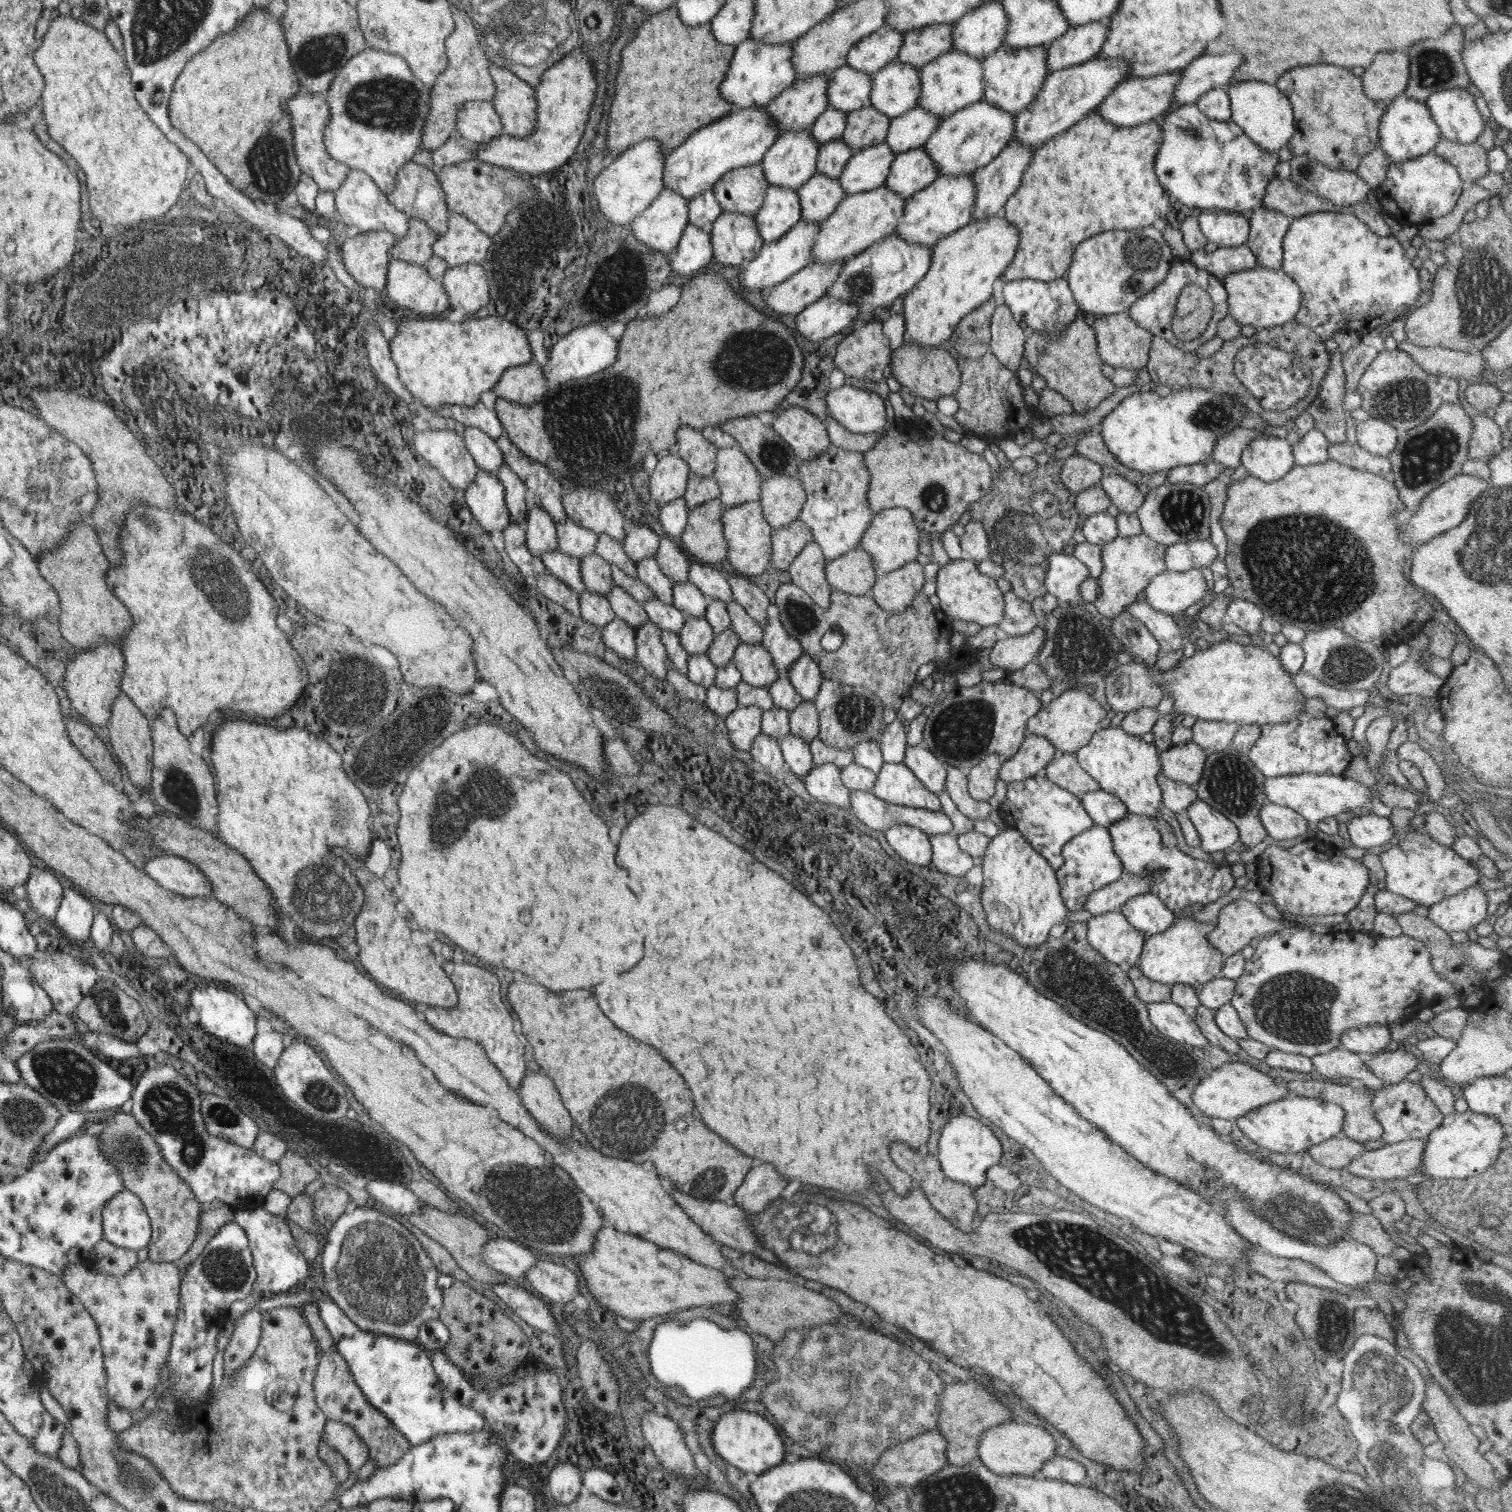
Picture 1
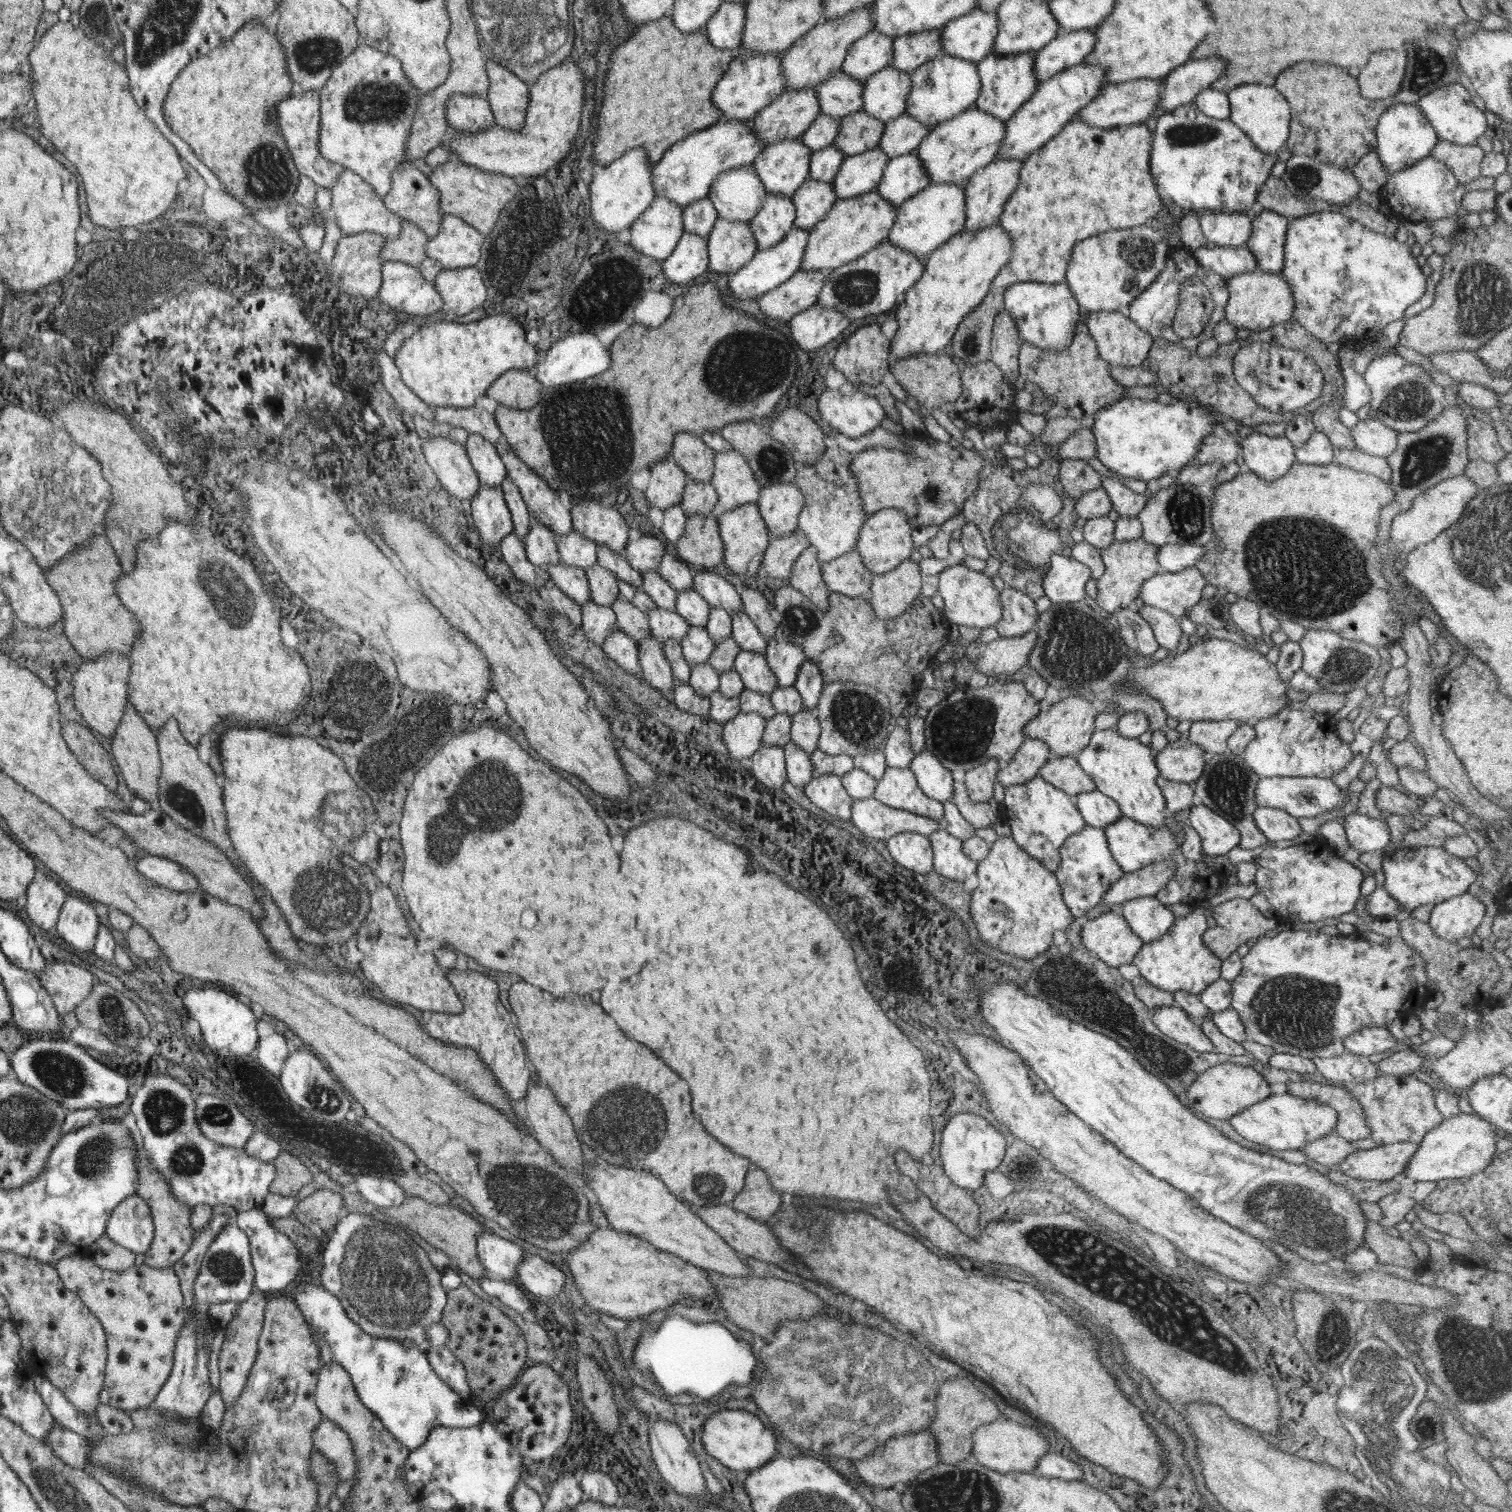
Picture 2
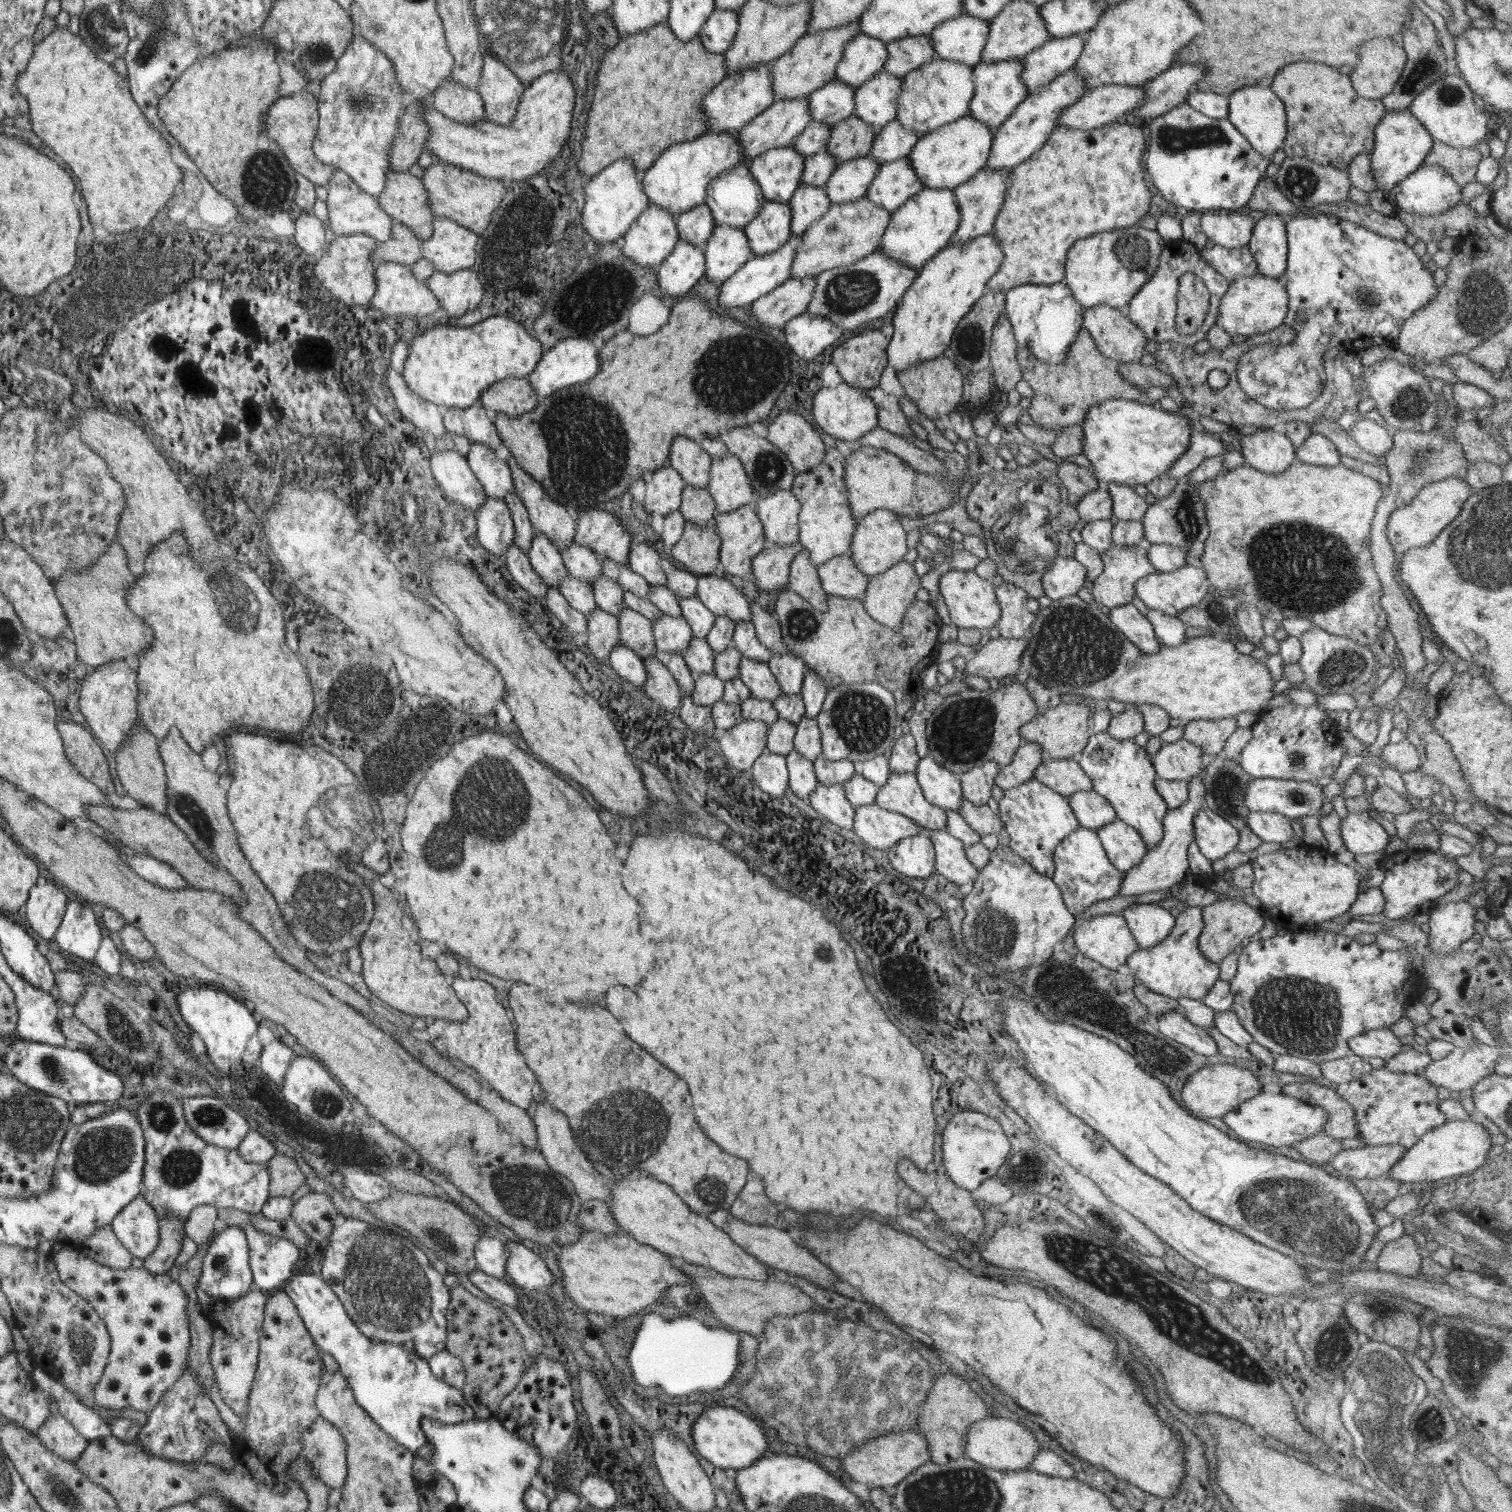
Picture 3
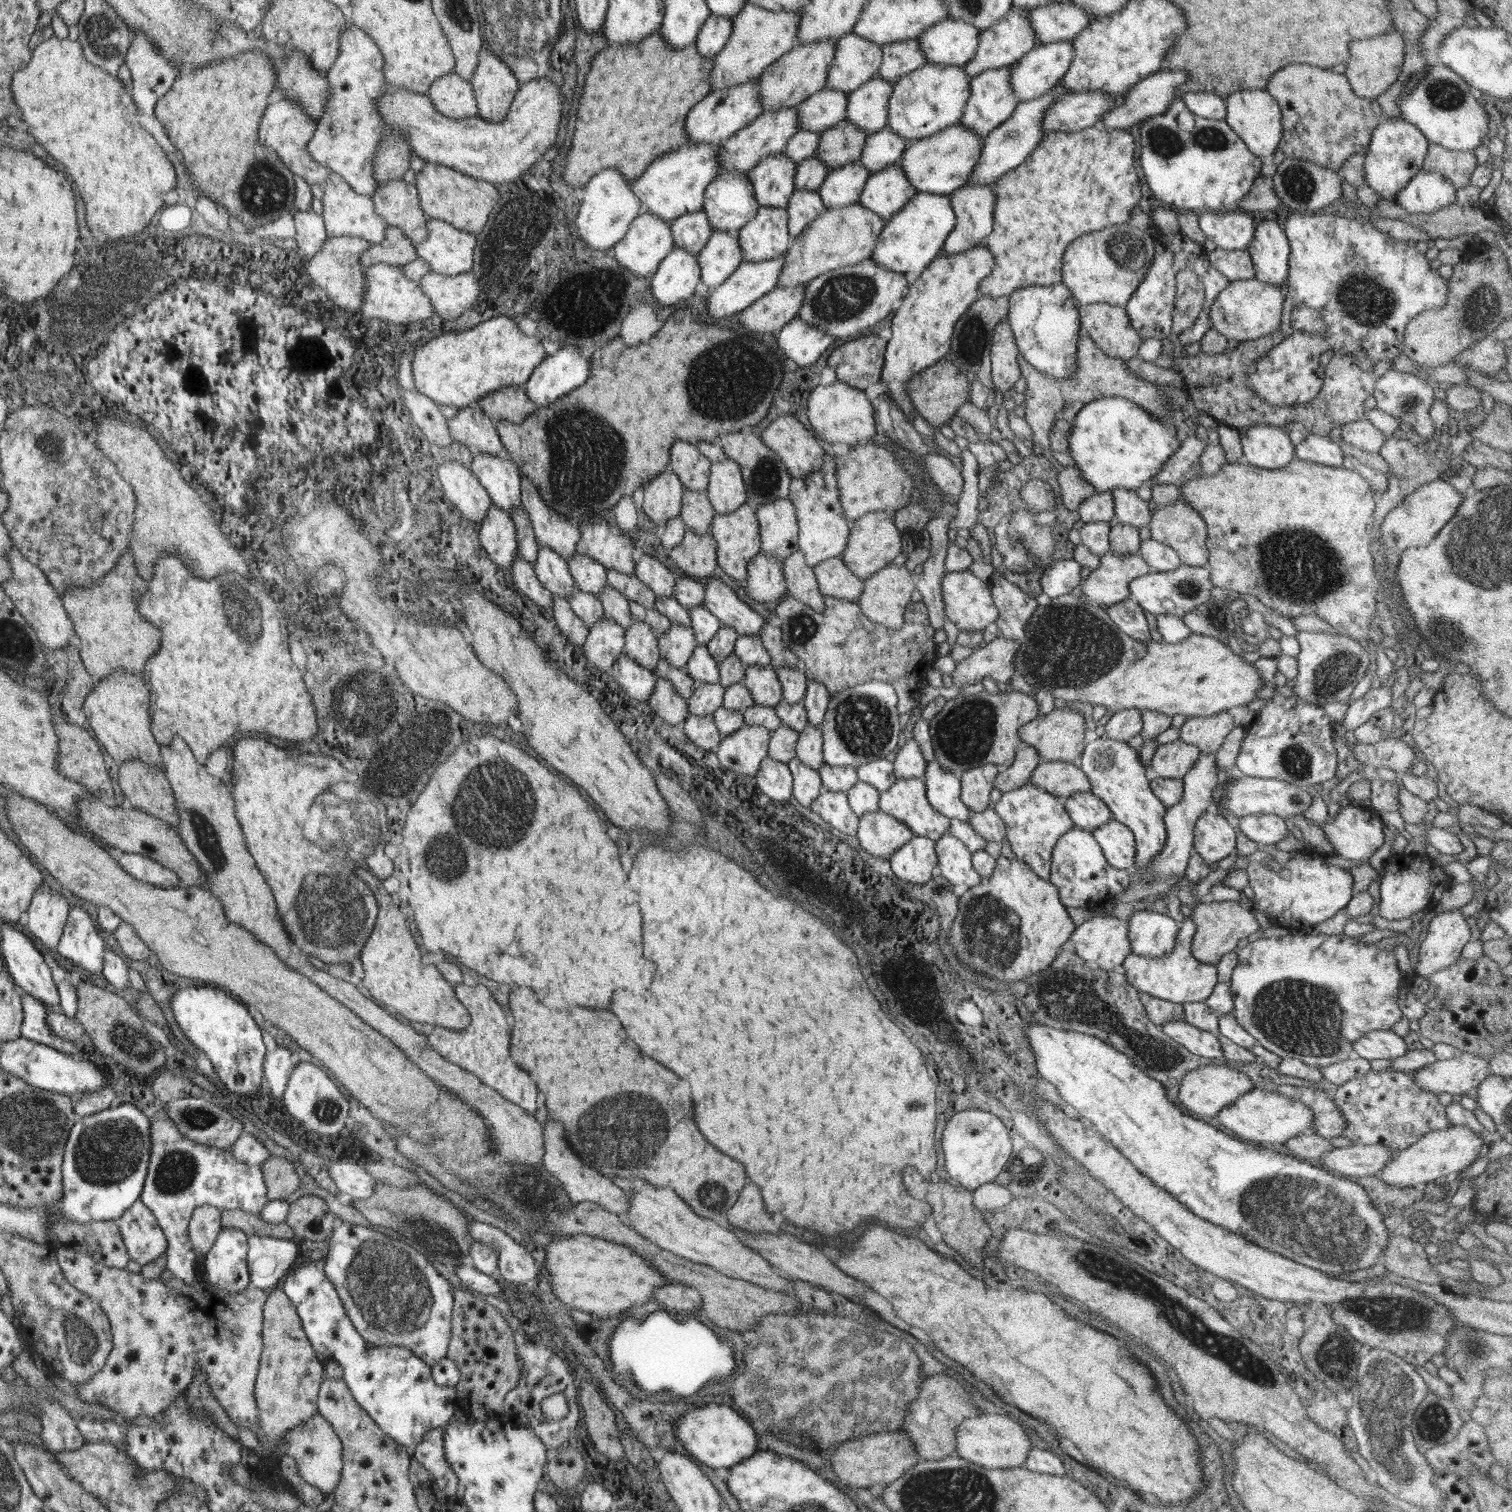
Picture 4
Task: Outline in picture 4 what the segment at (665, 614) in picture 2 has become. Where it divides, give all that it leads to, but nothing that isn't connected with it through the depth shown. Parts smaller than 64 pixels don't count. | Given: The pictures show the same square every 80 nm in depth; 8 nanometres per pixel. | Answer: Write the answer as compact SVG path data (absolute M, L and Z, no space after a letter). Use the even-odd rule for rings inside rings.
M671 622L670 628L657 636L657 641L662 659L668 660L668 664L674 666L674 668L680 668L680 670L684 671L688 670L688 659L692 651L697 647L692 627L685 627L680 623Z

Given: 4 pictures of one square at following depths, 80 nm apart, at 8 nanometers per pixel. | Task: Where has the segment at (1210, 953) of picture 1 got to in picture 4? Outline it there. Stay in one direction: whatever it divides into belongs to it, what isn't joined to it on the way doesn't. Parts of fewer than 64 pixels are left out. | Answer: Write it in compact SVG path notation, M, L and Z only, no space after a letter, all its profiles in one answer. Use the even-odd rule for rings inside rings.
M1182 903L1181 911L1184 914L1184 922L1179 927L1176 942L1168 955L1150 958L1130 953L1126 957L1122 964L1126 971L1124 975L1128 982L1137 988L1138 992L1179 1005L1182 1005L1183 1002L1202 1002L1212 994L1216 983L1218 983L1217 965L1197 961L1192 956L1191 942L1197 931L1196 923L1192 920L1193 909L1194 906Z

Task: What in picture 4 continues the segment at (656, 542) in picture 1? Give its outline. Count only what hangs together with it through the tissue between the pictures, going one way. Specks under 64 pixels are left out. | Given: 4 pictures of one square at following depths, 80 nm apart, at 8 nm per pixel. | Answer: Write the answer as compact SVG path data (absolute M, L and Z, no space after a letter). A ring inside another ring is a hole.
M639 552L635 574L658 598L672 598L676 592L675 575L656 558Z

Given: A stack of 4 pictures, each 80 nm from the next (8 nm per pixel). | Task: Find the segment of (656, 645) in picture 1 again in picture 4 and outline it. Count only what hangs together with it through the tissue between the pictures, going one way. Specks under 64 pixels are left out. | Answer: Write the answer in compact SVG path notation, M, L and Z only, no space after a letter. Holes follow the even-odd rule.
M653 671L656 675L656 686L651 692L651 697L648 700L647 706L650 706L657 713L657 716L662 718L662 721L668 722L672 725L678 724L678 722L685 721L685 716L689 713L689 706L687 705L687 700L683 699L674 688L674 685L665 678L658 677L656 671Z

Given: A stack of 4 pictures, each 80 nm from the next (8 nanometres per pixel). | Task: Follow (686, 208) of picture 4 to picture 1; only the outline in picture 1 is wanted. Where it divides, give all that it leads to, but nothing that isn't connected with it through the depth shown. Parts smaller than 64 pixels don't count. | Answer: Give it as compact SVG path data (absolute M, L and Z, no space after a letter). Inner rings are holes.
M766 106L748 108L748 110L732 110L727 117L723 117L711 125L704 126L703 129L696 130L682 145L667 154L667 164L664 167L664 186L668 190L674 190L676 194L680 194L680 198L686 198L690 202L700 194L713 190L716 183L718 183L718 179L724 176L726 172L760 163L761 158L770 150L778 137L778 128L768 120Z

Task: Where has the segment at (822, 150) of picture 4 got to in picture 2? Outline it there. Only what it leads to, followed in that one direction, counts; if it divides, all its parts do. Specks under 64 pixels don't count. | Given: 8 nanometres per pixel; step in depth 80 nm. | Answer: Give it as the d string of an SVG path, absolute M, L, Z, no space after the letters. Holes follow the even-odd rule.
M864 111L848 114L839 121L836 145L846 157L862 154L879 146L884 133L884 122L872 118Z

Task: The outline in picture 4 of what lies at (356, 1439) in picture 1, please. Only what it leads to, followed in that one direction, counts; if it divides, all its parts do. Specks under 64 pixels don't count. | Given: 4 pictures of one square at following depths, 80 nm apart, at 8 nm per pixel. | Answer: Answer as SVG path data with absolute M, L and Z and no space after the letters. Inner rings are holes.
M315 1414L311 1420L303 1422L296 1428L291 1428L283 1434L283 1442L279 1444L279 1456L291 1456L299 1466L302 1478L322 1490L325 1494L334 1492L339 1486L345 1465L342 1455L342 1442L331 1423L321 1414Z

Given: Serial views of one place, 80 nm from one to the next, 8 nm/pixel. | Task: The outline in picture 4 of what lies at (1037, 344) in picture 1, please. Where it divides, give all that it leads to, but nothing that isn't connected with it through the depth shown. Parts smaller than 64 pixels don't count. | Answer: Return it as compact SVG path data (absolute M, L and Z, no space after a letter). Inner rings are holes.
M1087 335L1080 336L1076 354L1077 369L1067 379L1055 379L1034 368L1021 354L1018 357L1021 376L1026 378L1027 384L1026 404L1023 410L1025 411L1024 420L1032 434L1029 438L1031 446L1036 445L1042 448L1051 446L1051 428L1057 420L1072 423L1083 406L1102 397L1122 397L1131 400L1168 425L1169 410L1161 401L1159 385L1152 384L1130 372L1126 361L1110 358Z

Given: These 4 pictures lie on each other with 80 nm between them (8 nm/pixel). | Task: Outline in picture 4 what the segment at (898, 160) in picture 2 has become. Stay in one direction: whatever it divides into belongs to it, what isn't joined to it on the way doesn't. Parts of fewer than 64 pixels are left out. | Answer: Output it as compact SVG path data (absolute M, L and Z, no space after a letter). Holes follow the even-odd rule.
M896 162L868 177L858 204L888 221L917 193L916 188L910 184L910 180L901 169L900 162Z

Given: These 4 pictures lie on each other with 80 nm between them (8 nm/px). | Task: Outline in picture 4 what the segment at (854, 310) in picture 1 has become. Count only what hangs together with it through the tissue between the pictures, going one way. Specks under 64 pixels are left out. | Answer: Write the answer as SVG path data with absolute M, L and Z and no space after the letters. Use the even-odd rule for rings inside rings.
M798 318L785 324L778 333L780 350L798 366L814 364L835 340L831 334Z

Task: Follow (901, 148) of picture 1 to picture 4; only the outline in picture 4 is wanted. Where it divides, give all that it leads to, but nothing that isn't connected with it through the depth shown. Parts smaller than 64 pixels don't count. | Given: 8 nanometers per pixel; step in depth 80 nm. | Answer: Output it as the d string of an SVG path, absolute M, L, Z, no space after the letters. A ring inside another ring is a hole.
M888 126L880 132L868 135L861 158L858 161L872 173L898 162L908 147L908 140L894 134Z

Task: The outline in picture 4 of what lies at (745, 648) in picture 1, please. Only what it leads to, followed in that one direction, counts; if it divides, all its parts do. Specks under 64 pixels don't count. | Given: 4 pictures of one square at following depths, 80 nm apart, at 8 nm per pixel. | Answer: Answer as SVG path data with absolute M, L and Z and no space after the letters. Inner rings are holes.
M747 666L742 682L760 706L774 708L783 700L781 682L772 667Z

